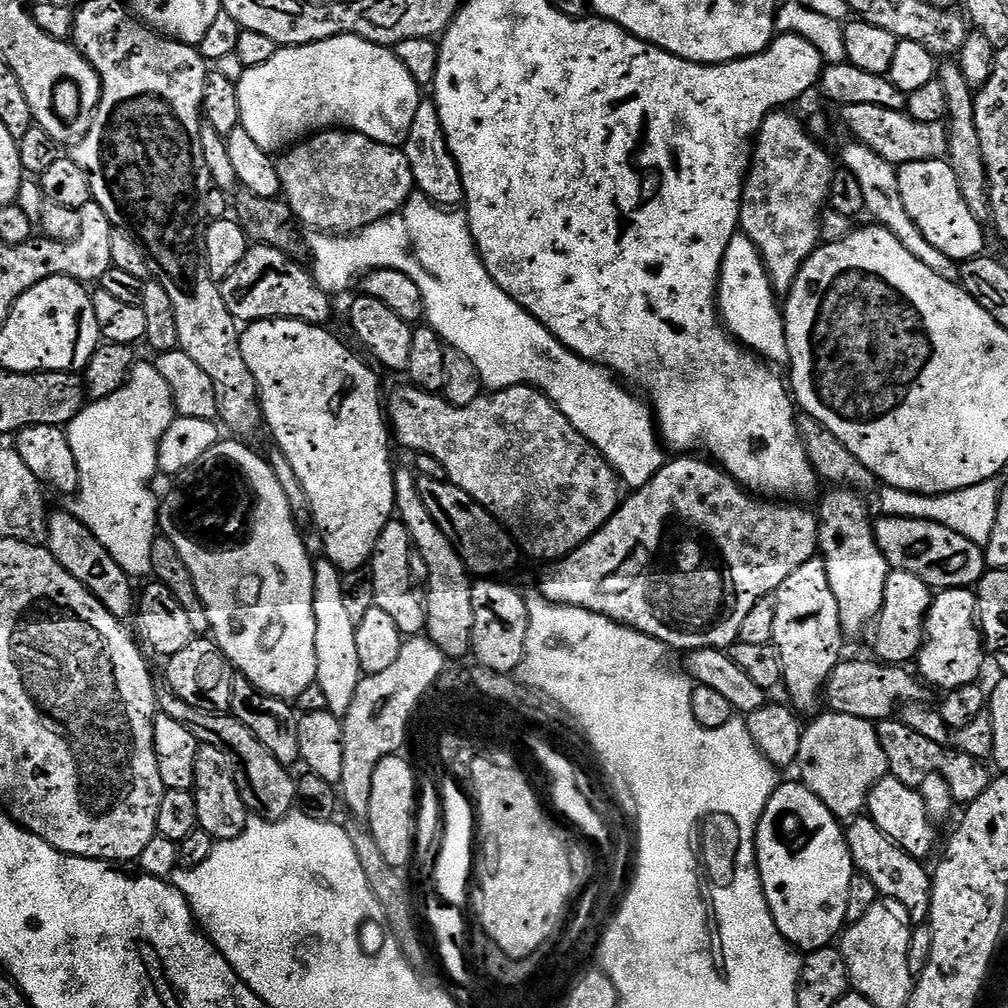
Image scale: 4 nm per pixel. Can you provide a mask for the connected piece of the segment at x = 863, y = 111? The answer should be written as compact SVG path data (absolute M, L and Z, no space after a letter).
M865 104L843 105L844 124L852 131L851 139L864 144L878 158L886 158L893 166L922 162L923 160L943 160L948 154L948 130L943 123L918 122L904 110L886 110L882 106Z

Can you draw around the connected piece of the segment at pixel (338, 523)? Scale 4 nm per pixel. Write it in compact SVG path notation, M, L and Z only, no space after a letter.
M254 320L245 328L248 329L240 332L240 349L250 374L254 374L262 420L264 412L264 420L268 423L273 438L276 439L275 447L294 468L294 474L298 474L298 482L302 484L302 490L306 492L308 499L308 507L312 509L315 531L320 531L320 536L324 539L323 555L341 573L353 572L365 567L371 561L372 551L378 542L378 534L382 534L382 530L387 526L388 521L393 519L396 512L396 477L394 467L392 468L392 456L388 453L390 428L386 423L386 412L382 407L382 392L380 396L380 384L376 381L375 374L334 333L327 332L329 329L319 324L307 324L301 320Z

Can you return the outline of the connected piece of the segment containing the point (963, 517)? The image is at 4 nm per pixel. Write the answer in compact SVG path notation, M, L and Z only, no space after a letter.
M999 479L978 482L978 486L966 486L962 490L942 492L938 496L925 496L918 492L907 492L901 488L881 487L880 508L885 517L905 516L915 520L938 522L958 534L962 538L970 538L970 542L984 545L990 542L990 530L994 530L994 518L998 514L998 498L1002 484Z

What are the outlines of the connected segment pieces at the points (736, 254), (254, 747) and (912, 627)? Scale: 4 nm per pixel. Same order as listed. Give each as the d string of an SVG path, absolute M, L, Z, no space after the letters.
M737 234L732 239L720 267L718 315L724 327L745 349L755 352L768 362L787 361L784 313L778 303L777 293L773 292L772 283L768 281L768 272L764 269L764 260L761 259L760 252L748 236L743 234Z
M167 686L161 687L157 691L156 703L163 715L174 718L174 722L178 722L183 728L190 730L197 745L209 744L214 746L214 750L221 752L222 758L226 758L228 768L232 771L232 777L238 790L242 794L242 802L248 807L248 811L253 817L261 820L282 820L297 807L297 777L291 776L288 773L291 771L285 765L280 764L278 758L274 758L270 754L270 750L266 750L266 746L262 746L262 742L258 742L258 738L254 738L254 734L250 734L250 730L246 730L246 726L242 726L242 722L238 722L238 718L234 718L231 714L198 710L194 706L182 702L182 698L175 696L172 689Z
M906 570L889 571L882 610L876 615L872 632L875 659L885 666L908 666L920 655L924 644L924 623L932 605L934 592L918 574Z

